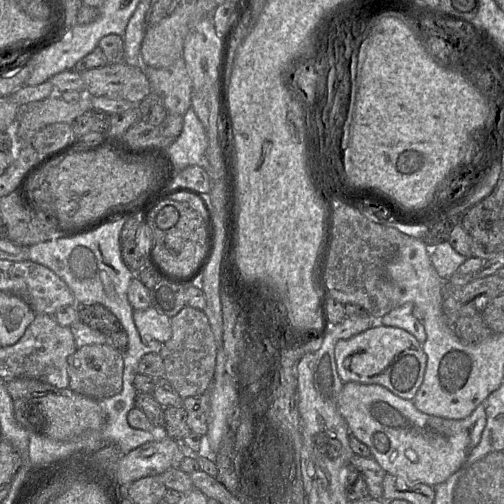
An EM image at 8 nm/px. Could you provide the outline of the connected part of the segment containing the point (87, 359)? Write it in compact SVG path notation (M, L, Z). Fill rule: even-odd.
M110 343L85 345L69 356L67 371L69 388L86 397L102 400L111 398L122 390L123 385L123 354Z

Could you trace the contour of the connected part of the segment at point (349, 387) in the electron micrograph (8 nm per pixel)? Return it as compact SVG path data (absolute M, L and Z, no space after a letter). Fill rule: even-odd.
M357 382L344 383L338 400L338 408L347 423L350 435L369 448L371 457L377 461L386 474L402 478L406 482L418 482L429 486L445 482L461 468L469 453L480 442L487 420L484 403L479 404L464 419L446 419L419 411L412 400L400 398L381 385Z

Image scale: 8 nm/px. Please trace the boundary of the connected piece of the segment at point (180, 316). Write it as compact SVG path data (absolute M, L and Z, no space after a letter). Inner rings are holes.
M185 306L171 318L171 338L162 345L160 356L165 366L165 378L182 399L200 397L213 381L217 343L203 311Z

